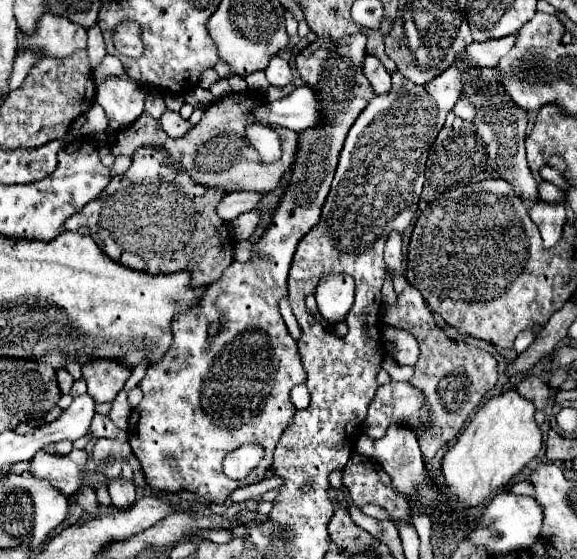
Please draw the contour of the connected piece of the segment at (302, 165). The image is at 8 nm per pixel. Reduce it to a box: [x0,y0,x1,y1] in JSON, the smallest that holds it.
[128,32,376,506]

